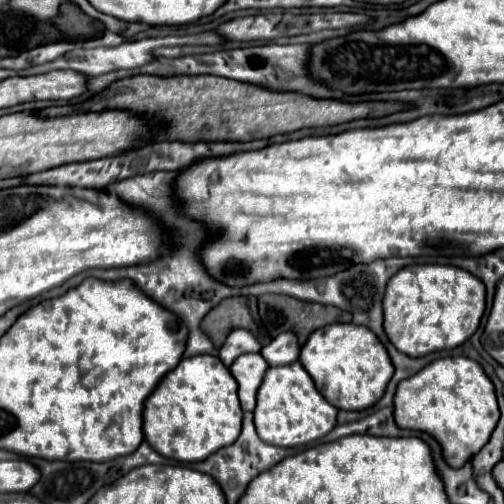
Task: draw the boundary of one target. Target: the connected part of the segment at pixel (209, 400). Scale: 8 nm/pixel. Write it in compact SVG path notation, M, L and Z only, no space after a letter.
M216 355L182 359L154 389L144 407L144 437L160 455L174 461L204 461L220 447L236 441L242 429L238 383Z

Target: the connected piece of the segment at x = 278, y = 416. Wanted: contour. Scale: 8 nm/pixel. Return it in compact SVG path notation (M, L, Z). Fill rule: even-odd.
M292 363L284 367L270 367L260 389L258 405L254 409L256 431L262 441L278 447L300 447L312 441L322 439L336 425L338 409L326 401L324 395L316 389L310 373L302 363Z

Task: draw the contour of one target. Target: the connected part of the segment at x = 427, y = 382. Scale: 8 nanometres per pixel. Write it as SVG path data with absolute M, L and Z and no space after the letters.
M444 357L444 359L432 361L430 365L420 369L416 375L400 381L394 395L394 417L396 417L396 425L402 429L426 431L432 437L436 437L436 441L442 445L444 459L450 461L452 467L462 467L488 443L500 419L500 409L496 401L494 383L488 379L480 363L468 357Z

